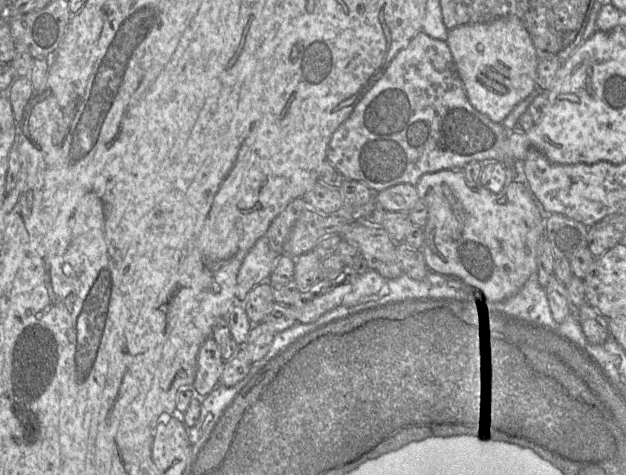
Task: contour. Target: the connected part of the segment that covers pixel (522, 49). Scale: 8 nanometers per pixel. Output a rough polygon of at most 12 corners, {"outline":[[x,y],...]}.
{"outline":[[517,16],[446,43],[470,104],[502,123],[537,87]]}

